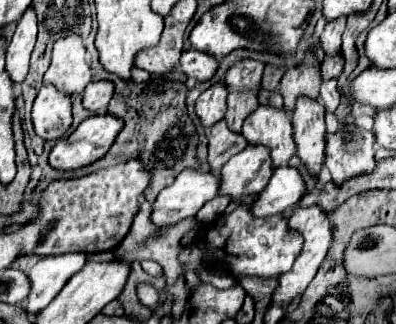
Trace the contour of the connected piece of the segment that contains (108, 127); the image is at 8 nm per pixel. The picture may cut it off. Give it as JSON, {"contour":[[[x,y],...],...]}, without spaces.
{"contour":[[[92,115],[84,119],[66,139],[60,139],[48,155],[48,163],[60,171],[72,171],[86,167],[102,159],[116,133],[122,129],[122,121],[112,115]]]}

